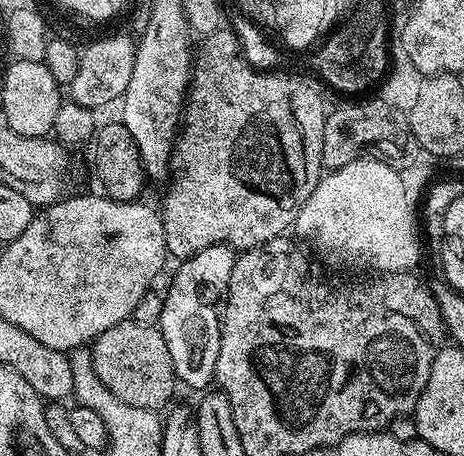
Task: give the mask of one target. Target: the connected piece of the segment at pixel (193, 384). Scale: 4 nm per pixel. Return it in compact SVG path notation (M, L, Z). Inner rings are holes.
M212 245L203 247L193 257L184 258L169 285L169 294L164 294L159 328L167 343L167 351L171 351L171 363L178 382L189 389L205 391L214 384L217 372L215 363L219 359L219 343L221 342L221 319L223 302L229 295L229 284L238 254L229 245Z

